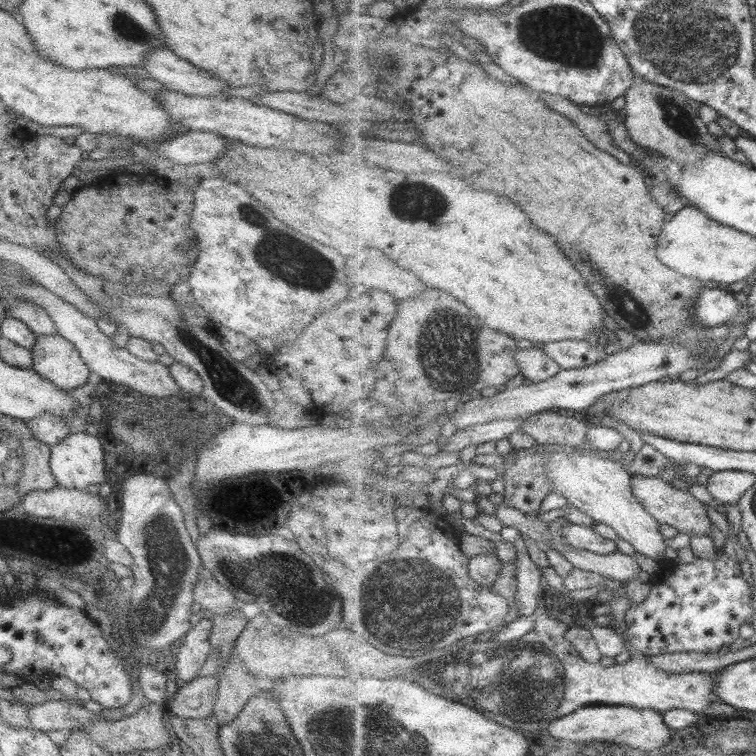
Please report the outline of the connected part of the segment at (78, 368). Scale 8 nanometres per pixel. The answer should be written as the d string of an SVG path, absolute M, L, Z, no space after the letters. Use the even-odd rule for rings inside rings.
M57 334L37 336L30 353L31 369L66 392L84 385L90 374L71 342Z

